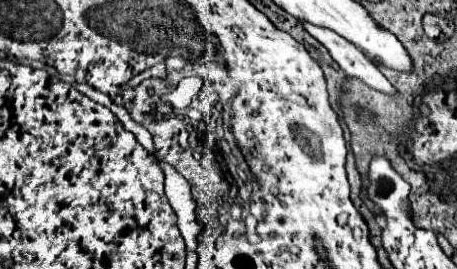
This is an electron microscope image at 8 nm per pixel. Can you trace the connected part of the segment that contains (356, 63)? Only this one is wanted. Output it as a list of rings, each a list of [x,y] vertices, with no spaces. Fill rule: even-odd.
[[[301,22],[301,24],[309,34],[313,34],[329,50],[331,58],[343,68],[345,74],[363,80],[367,86],[371,86],[379,92],[385,92],[385,94],[397,92],[389,84],[389,80],[379,72],[379,68],[355,44],[349,44],[345,38],[337,36],[337,32],[333,32],[329,28],[321,28],[321,26],[313,26],[313,24],[305,24],[305,22]]]

